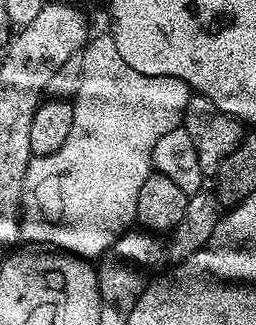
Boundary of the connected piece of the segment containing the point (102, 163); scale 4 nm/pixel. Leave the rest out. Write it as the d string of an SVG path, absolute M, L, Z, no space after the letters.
M109 33L88 42L81 62L81 87L73 98L73 129L65 145L55 155L32 158L27 169L21 235L31 243L48 243L48 248L95 261L136 222L137 193L153 174L153 145L184 122L193 92L173 75L146 75L125 65Z

